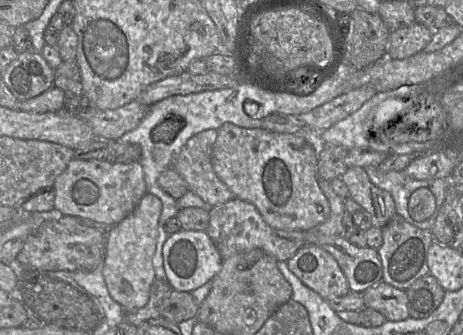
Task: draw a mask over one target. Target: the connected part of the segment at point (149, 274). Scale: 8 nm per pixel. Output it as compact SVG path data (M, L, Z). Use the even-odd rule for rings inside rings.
M147 192L136 208L123 221L109 227L106 234L106 253L102 273L110 296L124 310L142 308L149 300L150 289L156 279L153 257L161 212L161 200Z

